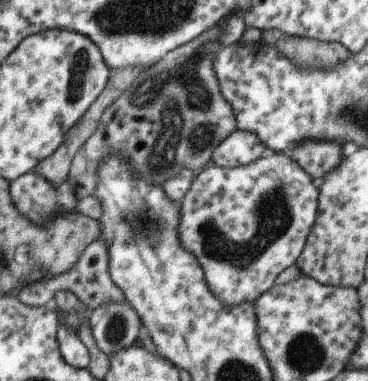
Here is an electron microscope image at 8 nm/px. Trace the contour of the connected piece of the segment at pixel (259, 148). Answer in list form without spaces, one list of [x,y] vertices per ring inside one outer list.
[[[237,129],[213,150],[211,161],[222,168],[234,168],[253,163],[267,152],[256,133]]]

